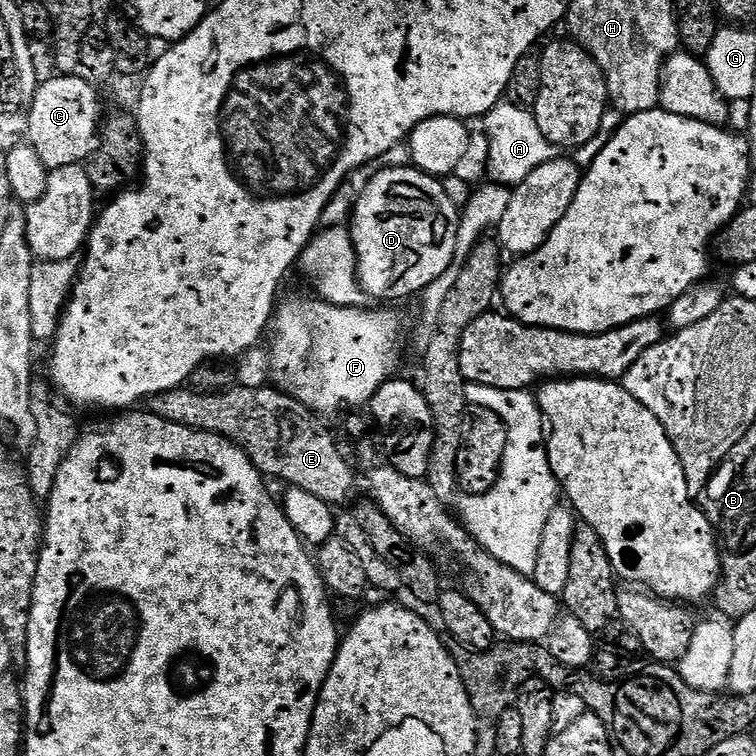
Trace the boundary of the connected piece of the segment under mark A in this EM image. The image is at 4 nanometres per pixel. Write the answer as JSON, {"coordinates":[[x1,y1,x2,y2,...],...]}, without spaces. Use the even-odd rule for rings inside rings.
{"coordinates":[[501,102,489,110,483,117,484,132,488,135,488,176,493,184,515,186,521,184,538,166,557,159,558,150,538,130,535,115,519,104]]}

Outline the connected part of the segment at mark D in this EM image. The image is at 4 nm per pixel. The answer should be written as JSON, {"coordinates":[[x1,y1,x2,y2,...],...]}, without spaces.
{"coordinates":[[415,166,382,169,374,175,352,207,350,217,350,231,357,258,356,274,364,291,376,302,402,300,415,292,416,295,423,293,424,288,450,266,455,256,460,215,461,209,450,202,441,181]]}

